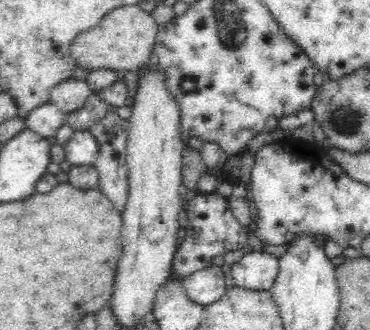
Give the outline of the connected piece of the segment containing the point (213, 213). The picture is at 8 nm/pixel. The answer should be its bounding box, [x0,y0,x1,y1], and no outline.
[172,192,251,280]

